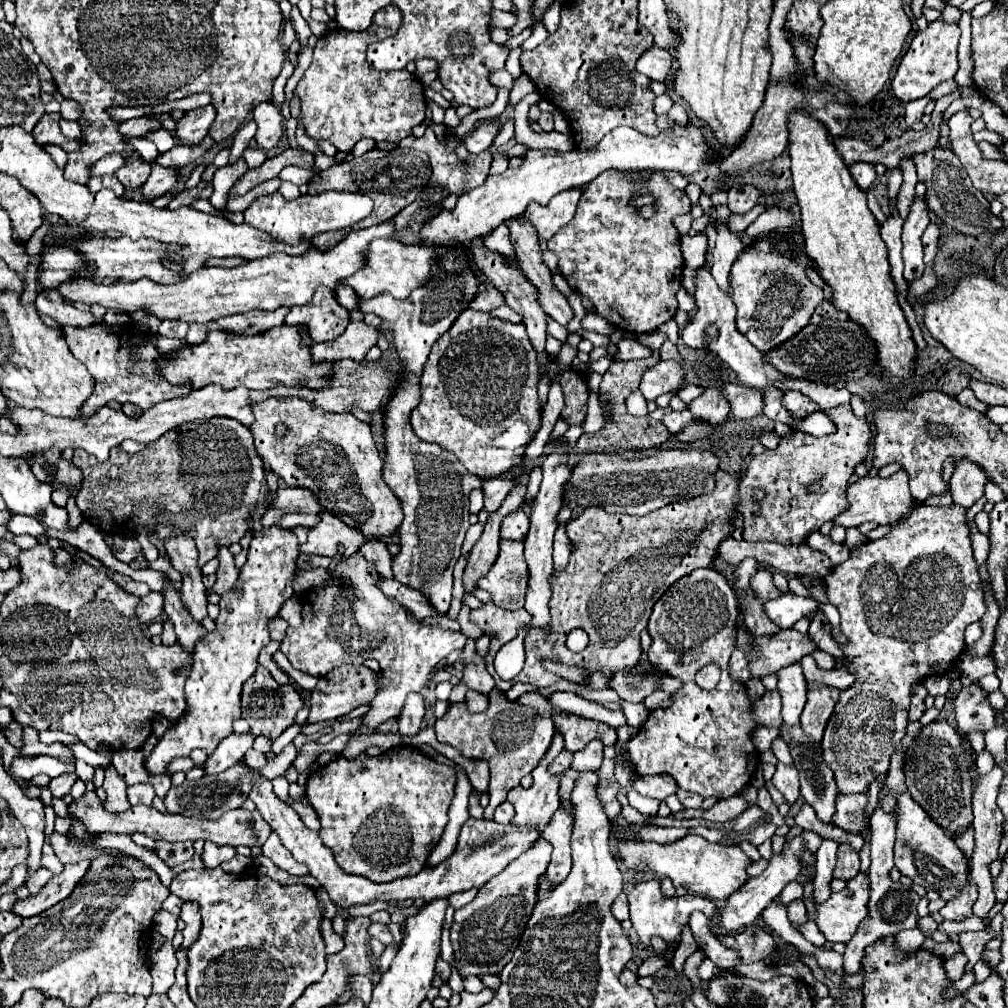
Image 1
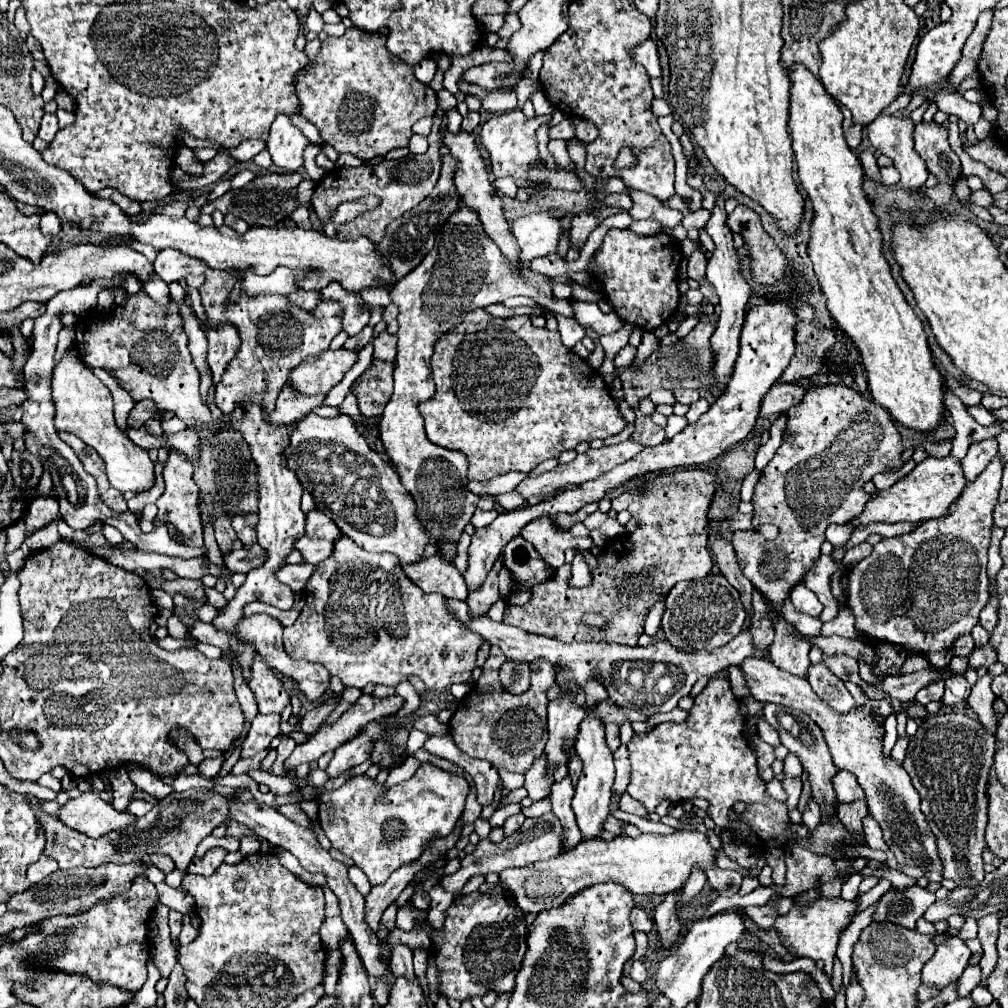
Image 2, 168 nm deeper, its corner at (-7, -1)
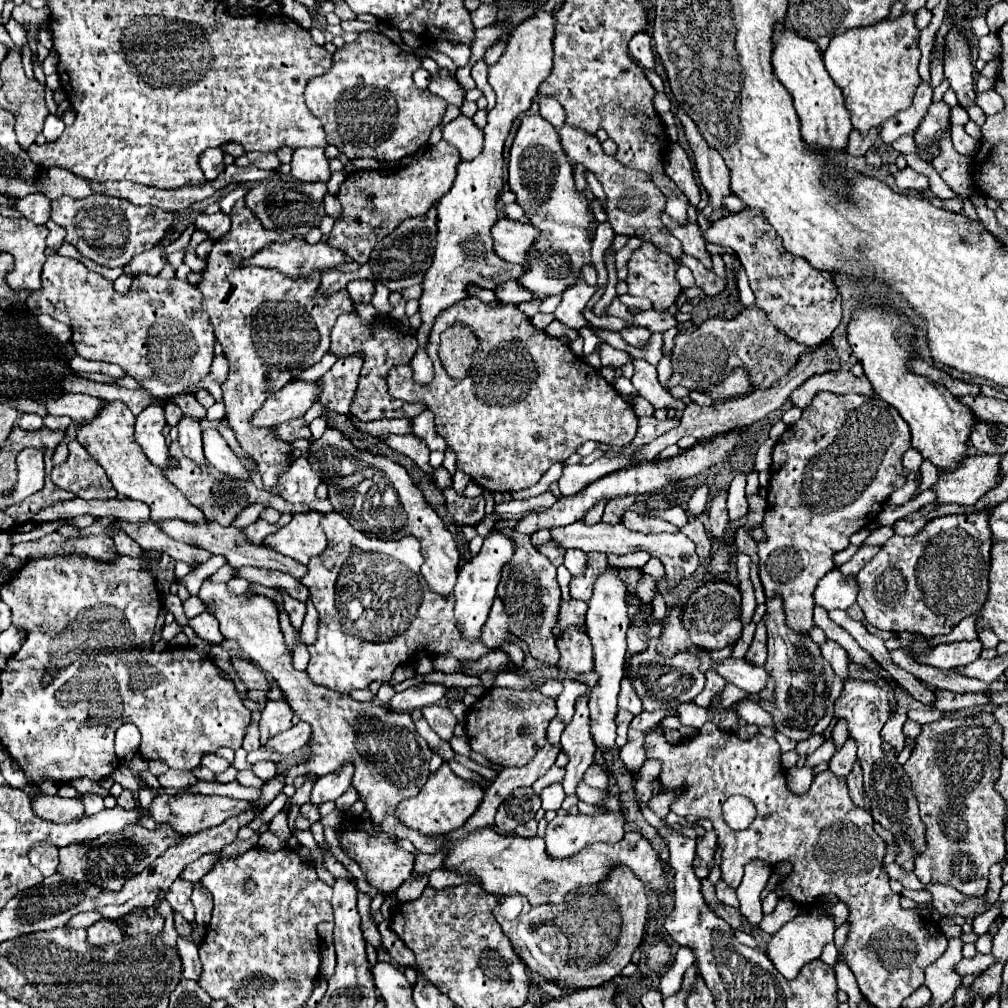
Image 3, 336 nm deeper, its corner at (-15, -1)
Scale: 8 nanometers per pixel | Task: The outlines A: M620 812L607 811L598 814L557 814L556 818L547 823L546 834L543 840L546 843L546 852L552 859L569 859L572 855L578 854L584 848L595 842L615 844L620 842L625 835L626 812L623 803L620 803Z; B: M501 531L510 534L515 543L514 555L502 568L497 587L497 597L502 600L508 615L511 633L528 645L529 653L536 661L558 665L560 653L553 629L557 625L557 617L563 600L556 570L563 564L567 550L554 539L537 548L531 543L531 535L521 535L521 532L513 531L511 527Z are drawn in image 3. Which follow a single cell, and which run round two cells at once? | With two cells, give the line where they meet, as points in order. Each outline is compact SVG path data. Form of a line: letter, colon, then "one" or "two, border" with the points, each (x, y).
A: one
B: two, border (538, 548), (542, 554), (557, 566)

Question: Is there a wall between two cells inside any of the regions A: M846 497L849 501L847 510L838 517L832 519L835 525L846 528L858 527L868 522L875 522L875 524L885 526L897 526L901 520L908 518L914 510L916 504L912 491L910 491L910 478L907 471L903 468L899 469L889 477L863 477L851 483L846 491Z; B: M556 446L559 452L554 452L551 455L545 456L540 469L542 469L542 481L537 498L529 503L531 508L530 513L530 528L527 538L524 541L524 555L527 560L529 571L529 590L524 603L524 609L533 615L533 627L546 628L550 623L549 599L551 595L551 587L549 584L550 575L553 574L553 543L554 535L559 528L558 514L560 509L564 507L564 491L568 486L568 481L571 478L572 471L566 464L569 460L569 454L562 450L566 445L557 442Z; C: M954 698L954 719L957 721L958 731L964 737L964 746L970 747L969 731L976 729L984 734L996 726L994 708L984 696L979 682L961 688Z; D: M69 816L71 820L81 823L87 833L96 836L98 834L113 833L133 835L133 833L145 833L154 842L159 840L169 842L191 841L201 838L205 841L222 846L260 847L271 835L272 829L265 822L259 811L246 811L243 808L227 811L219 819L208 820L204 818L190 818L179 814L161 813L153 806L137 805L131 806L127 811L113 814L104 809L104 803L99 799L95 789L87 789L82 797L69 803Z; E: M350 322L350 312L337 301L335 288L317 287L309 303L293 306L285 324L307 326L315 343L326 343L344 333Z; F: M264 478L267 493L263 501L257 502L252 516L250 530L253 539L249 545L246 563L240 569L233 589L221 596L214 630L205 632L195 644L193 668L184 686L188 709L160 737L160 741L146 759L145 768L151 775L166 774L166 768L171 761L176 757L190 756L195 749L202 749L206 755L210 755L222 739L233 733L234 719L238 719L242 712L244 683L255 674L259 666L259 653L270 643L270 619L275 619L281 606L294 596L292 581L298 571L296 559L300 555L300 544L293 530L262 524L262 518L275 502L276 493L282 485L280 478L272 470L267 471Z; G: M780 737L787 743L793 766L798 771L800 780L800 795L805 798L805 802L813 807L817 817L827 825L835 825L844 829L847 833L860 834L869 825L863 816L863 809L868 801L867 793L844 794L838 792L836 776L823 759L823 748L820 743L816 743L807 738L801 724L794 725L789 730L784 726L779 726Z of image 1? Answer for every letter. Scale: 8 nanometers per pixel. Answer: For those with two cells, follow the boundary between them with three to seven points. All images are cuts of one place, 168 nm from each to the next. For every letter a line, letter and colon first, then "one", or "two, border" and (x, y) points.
A: one
B: one
C: one
D: one
E: one
F: one
G: two, border (838, 792), (835, 797), (835, 812), (832, 816), (834, 824)

